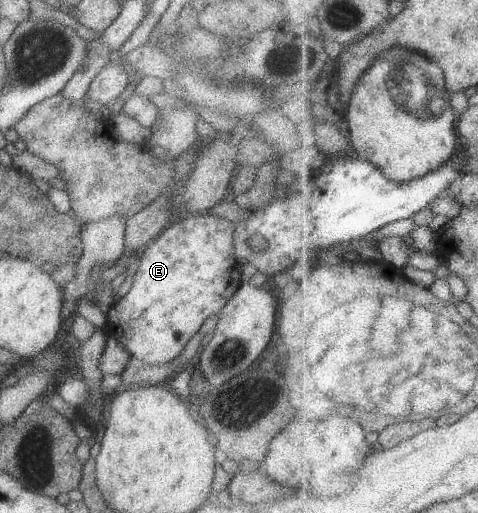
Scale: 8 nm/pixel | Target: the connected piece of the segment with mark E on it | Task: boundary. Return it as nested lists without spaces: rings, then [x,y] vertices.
[[[206,213],[189,214],[167,225],[166,228],[152,240],[152,244],[146,246],[146,249],[142,251],[138,258],[137,264],[134,266],[137,272],[134,274],[132,288],[130,288],[125,296],[120,298],[119,302],[113,302],[113,304],[110,305],[108,313],[106,313],[106,325],[103,329],[107,336],[113,334],[114,338],[128,350],[128,354],[130,354],[131,357],[148,365],[164,365],[170,363],[170,360],[178,358],[186,349],[186,344],[198,334],[206,320],[220,312],[220,310],[228,304],[228,300],[231,300],[232,296],[235,296],[236,292],[239,291],[242,284],[242,276],[241,267],[239,267],[236,260],[234,260],[234,248],[232,248],[232,246],[234,246],[234,228],[234,223]]]

